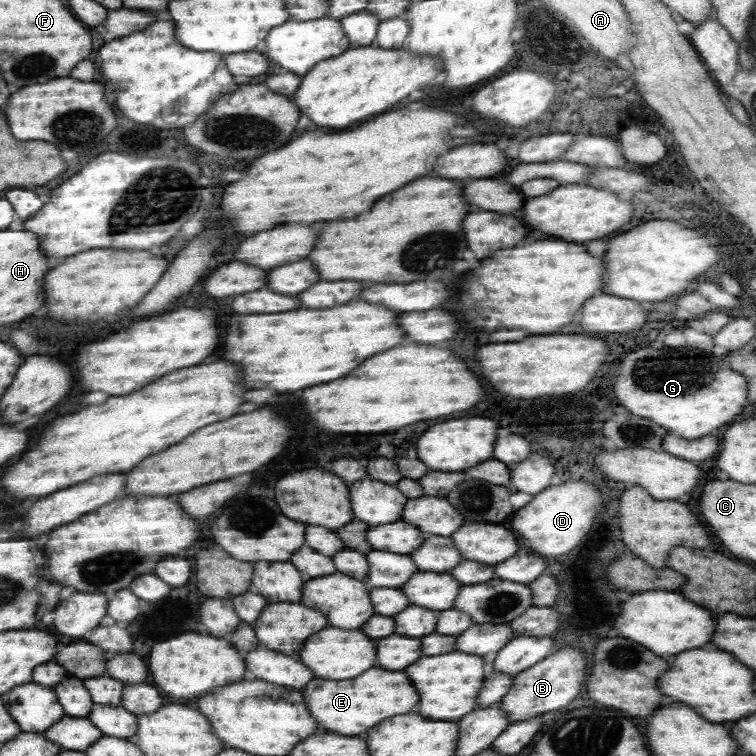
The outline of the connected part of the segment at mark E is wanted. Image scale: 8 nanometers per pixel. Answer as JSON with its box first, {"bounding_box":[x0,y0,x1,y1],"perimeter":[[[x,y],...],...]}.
{"bounding_box":[304,668,418,736],"perimeter":[[[382,668],[368,670],[368,674],[360,674],[360,678],[344,682],[316,678],[316,682],[312,682],[308,690],[304,690],[304,698],[308,698],[308,706],[312,706],[312,714],[316,714],[316,722],[320,722],[320,728],[348,736],[358,736],[368,728],[380,724],[384,718],[418,710],[418,692],[410,684],[406,674]]]}

